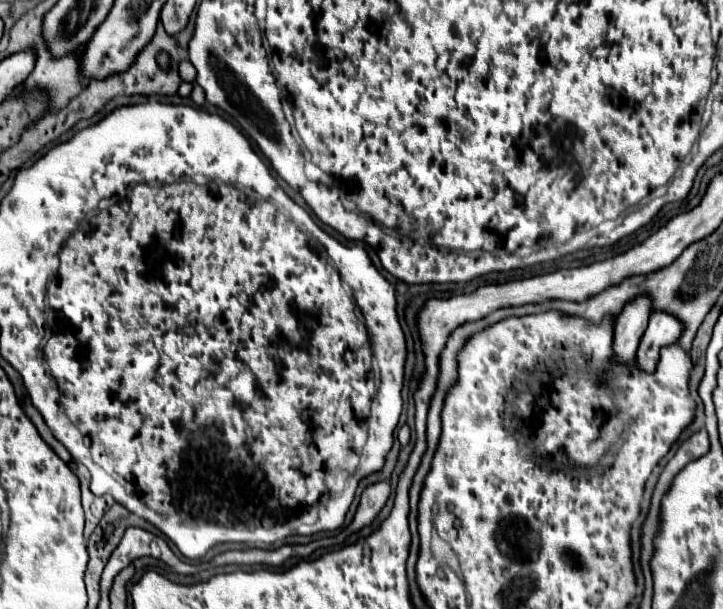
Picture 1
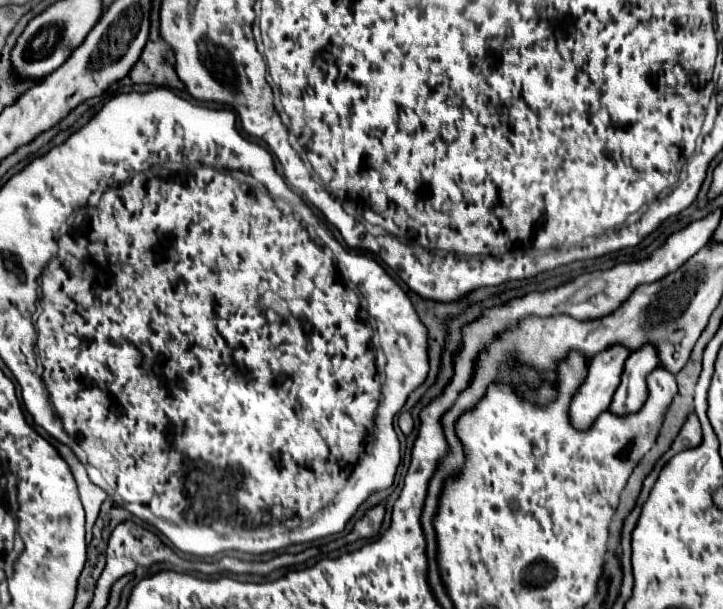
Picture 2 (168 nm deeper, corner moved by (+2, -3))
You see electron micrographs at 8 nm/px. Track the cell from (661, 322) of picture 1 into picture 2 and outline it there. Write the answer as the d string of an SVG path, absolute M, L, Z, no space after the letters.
M637 349L637 353L631 353L625 361L623 377L609 405L609 413L617 417L637 413L649 395L647 375L655 367L657 367L657 353L653 353L653 349Z

